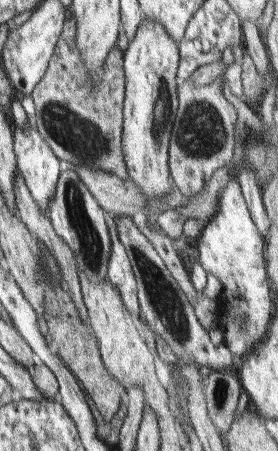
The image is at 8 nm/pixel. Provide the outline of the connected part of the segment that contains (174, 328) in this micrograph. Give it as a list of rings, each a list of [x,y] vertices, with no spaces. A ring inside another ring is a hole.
[[[130,215],[113,217],[118,230],[118,240],[126,251],[135,280],[137,283],[137,298],[140,311],[149,328],[158,334],[174,354],[179,362],[196,364],[198,367],[207,366],[220,373],[235,372],[235,364],[232,352],[221,344],[216,347],[210,341],[208,332],[201,326],[196,316],[188,316],[188,297],[183,292],[180,284],[171,276],[171,272],[165,266],[160,253],[156,252],[148,237],[144,237],[138,229],[138,225],[132,221]],[[182,310],[184,316],[182,318]]]

